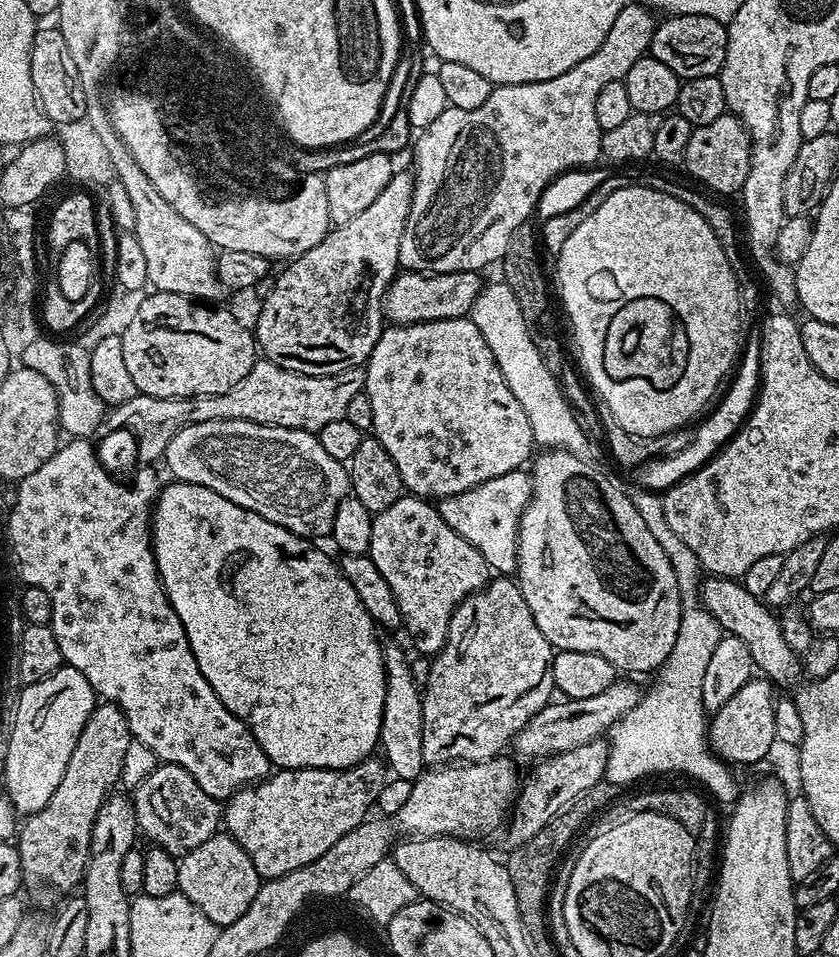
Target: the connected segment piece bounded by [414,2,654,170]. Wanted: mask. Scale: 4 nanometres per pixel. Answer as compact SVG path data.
M625 3L614 26L610 26L610 34L606 34L606 42L602 42L602 46L598 50L594 50L594 54L590 54L590 58L586 58L582 62L578 62L578 66L566 70L566 74L558 74L558 78L550 78L537 84L501 84L493 87L490 98L486 98L486 102L482 102L482 106L478 110L467 112L449 106L445 112L438 114L438 118L434 118L434 122L430 122L428 128L423 129L415 137L414 162L434 162L434 160L444 158L448 153L448 132L459 132L467 123L471 123L473 125L491 125L491 128L499 132L502 132L501 128L507 128L507 132L532 132L532 140L536 140L536 144L564 144L564 148L568 148L568 152L564 152L564 165L569 170L572 170L572 160L580 160L585 166L591 166L596 159L599 161L602 156L600 150L602 133L598 126L598 118L594 118L594 101L598 99L598 93L602 91L602 86L606 86L606 82L623 80L624 75L630 70L630 66L634 66L634 62L638 62L638 58L651 49L654 27L652 16L653 13L644 8L641 3Z

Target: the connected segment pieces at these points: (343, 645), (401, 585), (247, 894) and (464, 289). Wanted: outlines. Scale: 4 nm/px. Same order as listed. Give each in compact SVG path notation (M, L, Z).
M171 482L163 485L154 504L154 527L152 539L156 554L156 568L164 584L164 593L178 614L190 642L190 650L214 694L230 714L246 721L249 732L258 746L267 754L277 769L293 768L353 768L355 764L369 759L380 743L380 727L384 717L388 674L384 670L385 649L376 641L377 625L372 623L370 614L360 605L354 586L344 576L344 569L336 564L320 548L315 548L311 539L294 534L256 512L246 510L201 484Z
M401 494L372 517L367 555L390 582L403 627L412 636L432 636L447 629L452 610L461 598L477 591L489 579L484 555L442 518L439 507L427 499Z
M226 834L212 836L202 846L183 853L176 869L176 887L210 923L231 926L246 914L262 883L249 858Z
M401 271L392 282L386 297L386 316L393 325L421 324L423 320L459 320L467 317L476 307L476 299L482 291L481 277L475 272L438 272L425 274L422 272Z

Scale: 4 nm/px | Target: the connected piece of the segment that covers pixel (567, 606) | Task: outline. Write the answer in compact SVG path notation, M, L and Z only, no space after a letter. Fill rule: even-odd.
M544 450L536 461L533 459L532 476L530 472L530 495L524 511L520 515L520 525L516 534L515 579L521 594L534 614L538 630L552 644L553 649L569 652L593 652L606 662L610 662L621 673L655 673L666 662L676 641L680 625L680 587L678 578L670 566L670 558L658 546L658 538L648 535L648 576L646 588L640 596L612 598L610 592L602 590L602 582L588 582L588 570L582 570L582 544L580 544L580 468L582 478L598 478L597 465L593 465L583 455L565 450Z

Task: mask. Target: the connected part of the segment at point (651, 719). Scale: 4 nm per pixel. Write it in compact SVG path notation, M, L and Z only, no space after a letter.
M692 690L663 691L652 693L649 691L643 700L612 725L611 749L603 779L607 783L623 786L623 784L632 784L643 776L656 776L659 772L685 772L686 775L693 776L698 783L705 784L716 795L718 803L728 804L727 806L735 805L738 799L736 776L732 773L735 771L706 747L706 716L704 720L706 709L703 699Z

